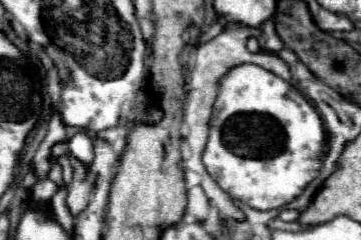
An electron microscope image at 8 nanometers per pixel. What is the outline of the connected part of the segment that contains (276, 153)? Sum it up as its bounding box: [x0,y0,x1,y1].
[203,65,327,209]

